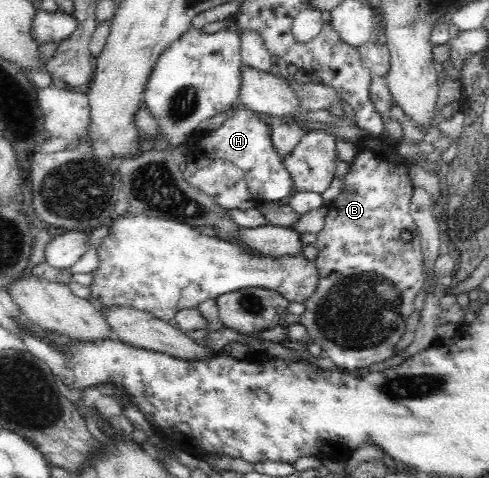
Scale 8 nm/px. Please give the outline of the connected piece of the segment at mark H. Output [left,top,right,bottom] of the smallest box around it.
[200,104,293,202]

